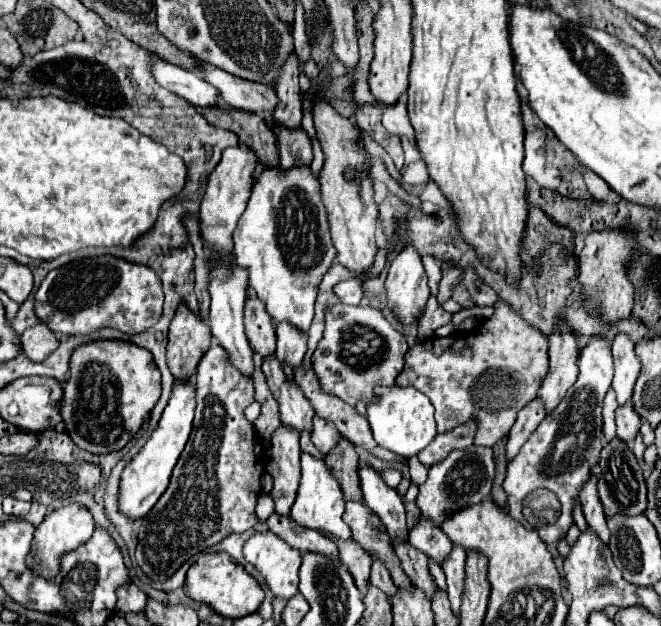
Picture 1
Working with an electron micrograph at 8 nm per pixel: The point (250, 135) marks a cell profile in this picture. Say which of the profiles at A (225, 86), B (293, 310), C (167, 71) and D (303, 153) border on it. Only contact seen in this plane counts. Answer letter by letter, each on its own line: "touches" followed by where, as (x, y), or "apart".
A: touches (243, 109)
B: touches (267, 169)
C: touches (210, 107)
D: touches (278, 148)

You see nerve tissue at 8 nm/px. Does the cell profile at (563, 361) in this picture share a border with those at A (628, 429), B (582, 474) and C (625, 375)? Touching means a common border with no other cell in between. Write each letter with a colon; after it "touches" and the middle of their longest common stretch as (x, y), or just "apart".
A: apart
B: touches (569, 387)
C: apart

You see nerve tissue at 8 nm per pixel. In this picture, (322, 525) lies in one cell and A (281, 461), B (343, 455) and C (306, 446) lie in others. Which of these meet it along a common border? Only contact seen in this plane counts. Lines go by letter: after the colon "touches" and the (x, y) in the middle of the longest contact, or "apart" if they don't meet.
A: touches (298, 484)
B: touches (335, 479)
C: touches (312, 455)

